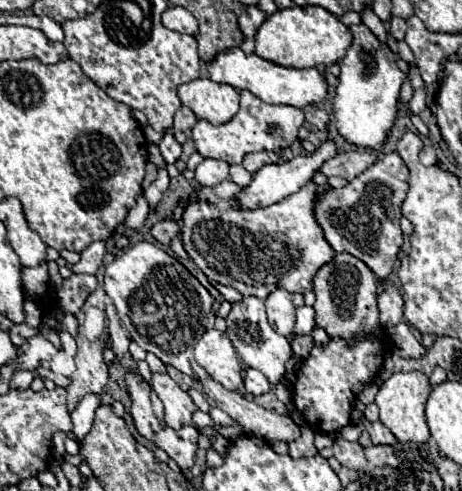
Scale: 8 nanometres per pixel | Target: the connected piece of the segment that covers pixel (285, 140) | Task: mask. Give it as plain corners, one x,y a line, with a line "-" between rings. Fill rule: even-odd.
241,91
241,109
239,113
223,123
223,125
211,125
209,121
197,121
191,137
195,141
197,151
203,157
211,159
223,159
229,165
241,163
243,157
251,151
281,151
285,147
291,147
297,141
297,129
303,125
303,111
291,105
269,105
261,99
257,99
249,91

